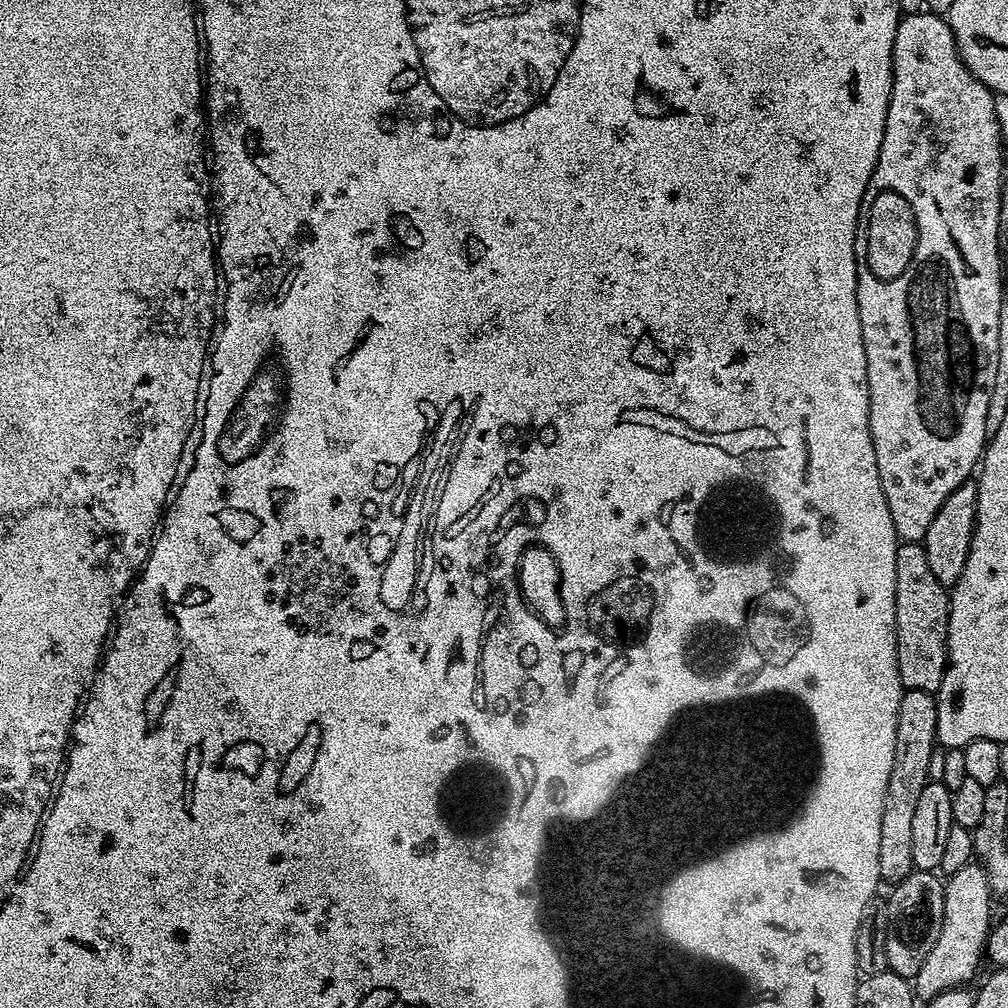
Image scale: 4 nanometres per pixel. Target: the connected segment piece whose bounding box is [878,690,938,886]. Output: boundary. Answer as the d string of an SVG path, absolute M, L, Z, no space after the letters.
M907 690L900 697L898 706L898 730L894 742L894 766L890 770L890 782L886 786L886 798L882 806L882 835L878 841L878 870L881 881L895 886L914 871L912 819L918 803L918 794L930 781L927 776L932 752L938 747L937 697L926 690Z

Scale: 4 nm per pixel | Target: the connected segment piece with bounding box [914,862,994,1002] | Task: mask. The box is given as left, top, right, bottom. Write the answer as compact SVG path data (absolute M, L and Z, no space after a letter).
M970 862L947 877L942 930L938 930L938 942L934 942L934 950L926 954L922 970L918 970L914 977L914 991L921 1001L930 1001L943 992L963 989L972 979L977 979L980 959L983 961L986 956L988 933L994 927L992 903L994 897L988 885L986 870L979 862Z

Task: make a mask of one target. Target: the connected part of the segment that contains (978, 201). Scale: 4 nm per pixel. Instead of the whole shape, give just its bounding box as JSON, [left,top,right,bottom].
[858,10,1006,542]

